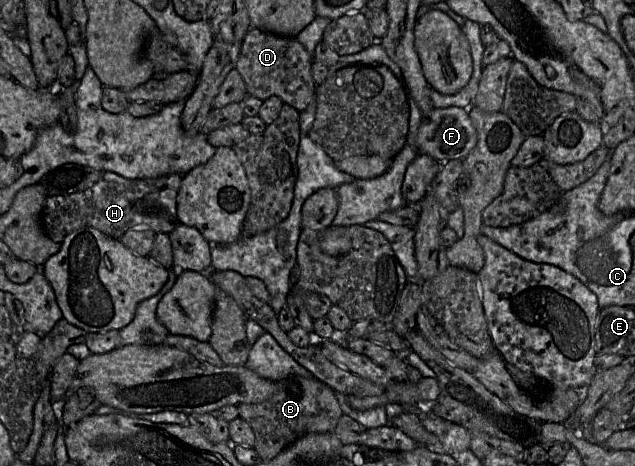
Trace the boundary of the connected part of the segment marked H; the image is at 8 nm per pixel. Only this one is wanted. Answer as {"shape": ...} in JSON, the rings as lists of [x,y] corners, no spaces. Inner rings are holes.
{"shape":[[[104,172],[99,181],[84,191],[48,196],[41,215],[42,227],[56,243],[61,243],[68,234],[82,227],[97,229],[116,239],[128,230],[140,227],[148,227],[157,234],[169,234],[179,224],[177,195],[183,177],[173,173],[157,178],[128,179],[113,172]]]}

